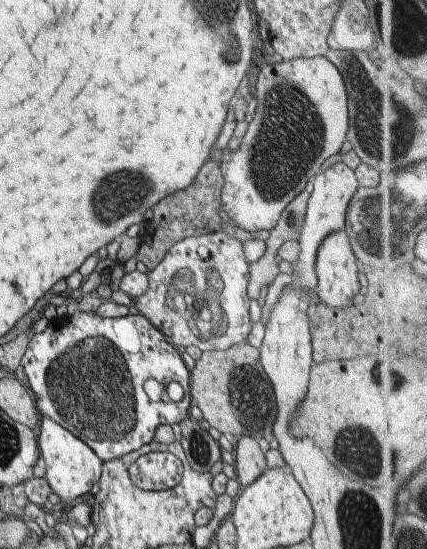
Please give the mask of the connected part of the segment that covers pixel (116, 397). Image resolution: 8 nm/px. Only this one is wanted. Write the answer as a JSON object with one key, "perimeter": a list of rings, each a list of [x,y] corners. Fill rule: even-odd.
{"perimeter":[[[80,312],[75,313],[74,317],[70,315],[56,317],[52,319],[45,331],[43,333],[37,333],[31,337],[29,340],[29,345],[27,346],[27,351],[25,355],[21,358],[21,375],[27,375],[27,379],[29,379],[29,385],[33,390],[36,399],[36,406],[38,412],[41,417],[49,417],[51,421],[55,421],[55,423],[59,423],[63,429],[67,429],[70,431],[75,437],[78,437],[86,443],[98,456],[102,461],[107,461],[119,457],[123,457],[132,451],[141,449],[144,445],[151,443],[154,441],[154,435],[156,433],[156,429],[163,424],[169,424],[170,426],[173,423],[180,424],[185,418],[189,417],[191,403],[190,403],[190,377],[189,371],[181,358],[181,355],[177,352],[176,347],[169,341],[168,337],[161,333],[152,323],[143,315],[127,315],[127,317],[122,318],[105,318],[101,317],[101,315],[95,315],[95,312]],[[113,359],[113,363],[117,365],[117,369],[115,371],[111,371],[111,365],[109,363],[105,363],[105,361],[111,361]],[[149,379],[155,379],[157,382],[161,383],[165,388],[169,385],[169,383],[175,381],[181,385],[184,389],[184,397],[179,402],[172,401],[159,401],[153,402],[147,396],[147,389],[143,388],[145,381]]]}

